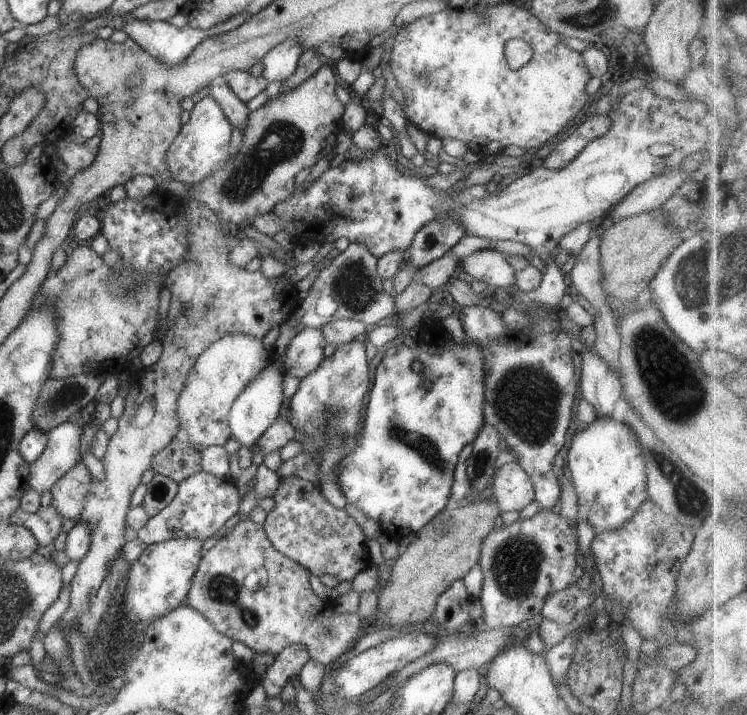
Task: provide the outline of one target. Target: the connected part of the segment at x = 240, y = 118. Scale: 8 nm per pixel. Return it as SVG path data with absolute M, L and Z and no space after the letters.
M212 83L208 84L210 86L208 96L212 96L218 102L218 106L220 106L222 113L228 118L232 127L238 128L238 130L244 133L244 130L246 130L246 120L248 120L250 112L246 104L242 103L228 86L223 84L214 84L214 86Z

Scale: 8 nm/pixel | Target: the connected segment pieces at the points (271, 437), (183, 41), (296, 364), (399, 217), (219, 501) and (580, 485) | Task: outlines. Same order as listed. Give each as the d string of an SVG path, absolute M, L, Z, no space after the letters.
M283 414L278 416L274 423L260 436L258 446L252 450L252 463L260 467L262 460L270 454L286 446L296 436L296 428L290 424L290 420Z
M241 12L229 18L224 23L208 28L208 30L196 30L196 28L191 27L176 28L176 26L172 26L172 24L166 21L136 20L136 18L128 16L121 30L123 30L129 38L132 38L134 42L138 42L138 46L142 46L142 49L148 52L150 56L160 60L162 64L166 64L166 68L176 68L176 66L182 66L182 62L194 52L194 48L196 48L202 40L210 36L218 36L218 34L230 32L230 30L242 26L244 22L248 22L250 18L252 18L252 14Z
M307 328L294 336L284 354L286 372L302 381L318 369L324 358L326 340L320 329Z
M649 89L634 90L625 95L617 95L614 110L608 114L612 120L610 130L603 136L586 144L582 150L562 169L548 170L545 167L528 171L517 180L507 181L506 188L500 193L489 193L484 198L474 198L469 194L448 194L448 189L438 190L426 184L426 179L419 176L406 176L397 170L398 164L392 162L384 151L369 151L360 162L349 162L339 159L311 183L304 182L304 187L296 188L286 200L278 202L272 213L282 222L280 231L287 232L296 240L296 246L324 241L336 242L346 238L350 243L366 244L369 252L380 259L392 250L407 252L412 245L416 232L426 226L430 220L438 220L438 216L452 216L462 228L464 234L478 236L490 241L512 240L530 246L536 254L537 263L543 266L543 280L530 292L520 291L517 288L510 292L521 305L539 302L546 308L558 309L569 299L571 287L567 275L556 266L555 260L550 258L550 252L559 245L560 240L587 222L602 222L608 212L614 209L638 184L660 176L667 171L678 168L686 156L696 152L706 153L706 136L725 136L722 118L719 113L713 117L706 111L704 103L695 99L675 102L661 98Z
M201 471L179 483L174 500L156 516L149 518L143 528L137 531L137 540L147 546L187 537L200 538L204 542L214 536L239 511L240 504L235 480L218 478L210 472Z
M597 416L590 426L574 434L566 454L566 464L578 496L579 520L587 521L596 535L622 528L649 500L645 457L632 428L612 417Z

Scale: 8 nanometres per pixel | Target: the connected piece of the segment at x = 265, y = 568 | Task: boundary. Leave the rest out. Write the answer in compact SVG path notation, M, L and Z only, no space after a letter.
M251 519L240 520L216 544L206 550L198 564L192 585L188 590L187 604L204 614L210 623L223 636L230 640L241 642L256 653L268 653L278 656L288 644L302 644L310 654L310 660L319 663L325 671L340 668L342 661L378 618L378 592L372 590L361 594L361 602L355 612L337 613L332 609L333 604L318 598L314 594L309 576L300 564L283 556L268 540L263 524L257 524Z

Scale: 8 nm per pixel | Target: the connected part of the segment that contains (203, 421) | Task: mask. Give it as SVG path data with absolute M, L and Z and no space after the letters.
M228 332L198 356L186 378L185 388L176 400L179 427L187 432L189 443L198 452L227 443L231 438L228 418L232 404L273 360L272 349L264 348L262 340L242 332Z

